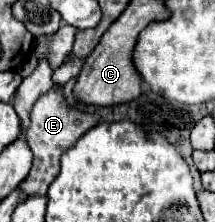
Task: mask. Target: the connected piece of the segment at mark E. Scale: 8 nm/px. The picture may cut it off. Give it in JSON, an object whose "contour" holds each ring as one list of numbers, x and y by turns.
{"contour":[[54,85,44,96,38,98,34,104,34,110,30,114,30,128,28,128,28,146,34,154,32,170,26,176,26,180,20,184,20,188,28,194,46,194,50,182,60,174,60,156,72,148,78,138,82,138,90,128,94,128,100,120,100,116,82,114,76,110,70,110,62,96,62,86]]}

